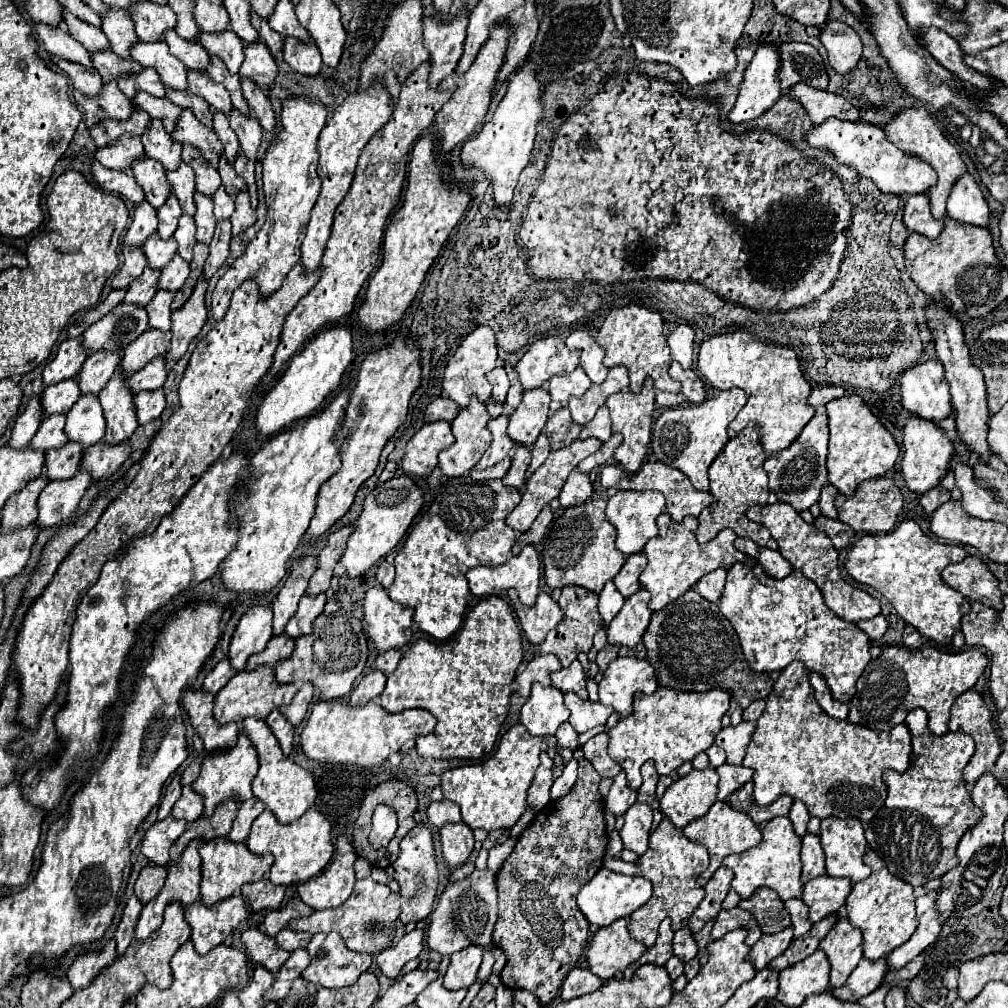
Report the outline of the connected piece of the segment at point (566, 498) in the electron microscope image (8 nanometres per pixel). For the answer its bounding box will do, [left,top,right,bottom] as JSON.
[559,469,593,509]

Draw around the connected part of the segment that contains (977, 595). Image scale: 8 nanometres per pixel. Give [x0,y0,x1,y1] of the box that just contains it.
[941,557,1003,609]

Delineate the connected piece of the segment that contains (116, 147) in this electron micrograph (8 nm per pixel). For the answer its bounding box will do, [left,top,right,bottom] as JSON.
[95,137,145,171]

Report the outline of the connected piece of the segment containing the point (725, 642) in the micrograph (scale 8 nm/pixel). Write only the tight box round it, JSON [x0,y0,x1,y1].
[643,589,775,709]

